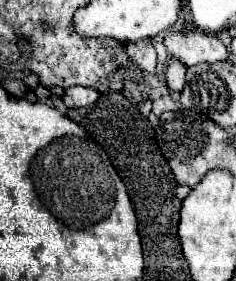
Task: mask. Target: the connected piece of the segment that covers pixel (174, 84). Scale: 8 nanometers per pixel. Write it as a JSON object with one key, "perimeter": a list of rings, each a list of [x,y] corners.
{"perimeter":[[[172,58],[168,68],[166,68],[166,80],[168,80],[168,88],[172,92],[180,92],[182,90],[182,86],[184,86],[184,74],[186,74],[186,66],[180,60]]]}

